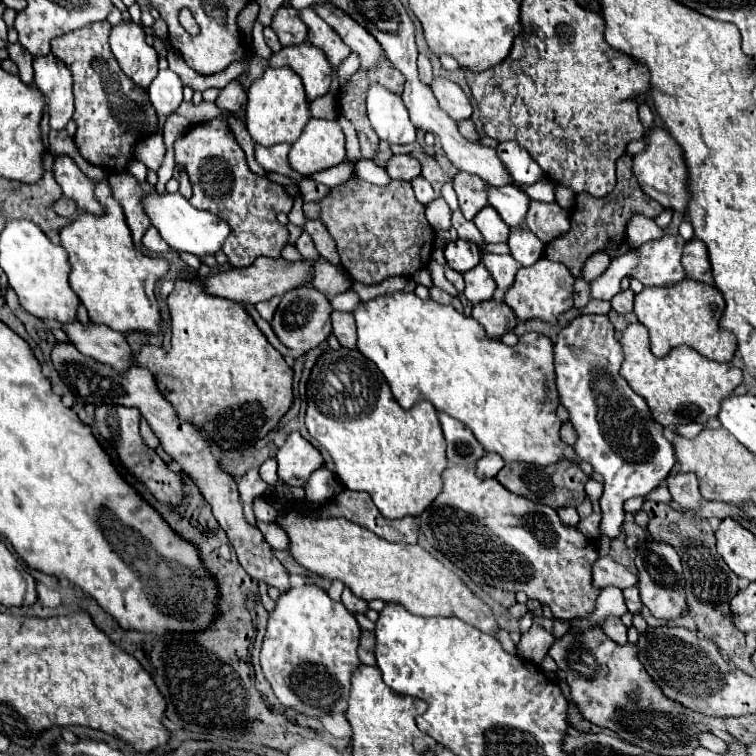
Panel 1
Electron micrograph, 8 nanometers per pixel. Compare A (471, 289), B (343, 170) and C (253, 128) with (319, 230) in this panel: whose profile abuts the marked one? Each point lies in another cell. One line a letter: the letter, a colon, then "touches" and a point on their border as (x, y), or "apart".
A: apart
B: apart
C: apart

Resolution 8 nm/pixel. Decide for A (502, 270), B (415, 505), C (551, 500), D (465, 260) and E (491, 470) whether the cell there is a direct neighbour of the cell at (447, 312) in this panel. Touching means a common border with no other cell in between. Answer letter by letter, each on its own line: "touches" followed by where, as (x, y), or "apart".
A: apart
B: touches (390, 388)
C: touches (542, 464)
D: apart
E: touches (497, 454)

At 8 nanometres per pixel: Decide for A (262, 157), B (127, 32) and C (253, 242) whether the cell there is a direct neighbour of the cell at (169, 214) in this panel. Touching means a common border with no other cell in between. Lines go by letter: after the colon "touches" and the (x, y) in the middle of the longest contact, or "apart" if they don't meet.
A: apart
B: apart
C: touches (217, 216)

